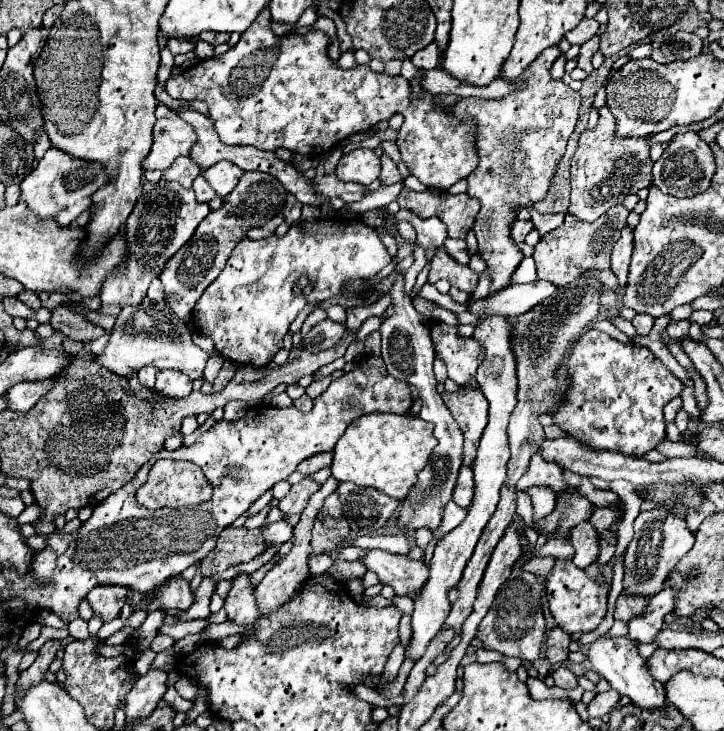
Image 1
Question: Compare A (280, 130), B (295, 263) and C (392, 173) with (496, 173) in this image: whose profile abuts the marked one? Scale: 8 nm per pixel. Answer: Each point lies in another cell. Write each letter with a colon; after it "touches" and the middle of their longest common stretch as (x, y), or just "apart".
A: touches (474, 140)
B: apart
C: apart

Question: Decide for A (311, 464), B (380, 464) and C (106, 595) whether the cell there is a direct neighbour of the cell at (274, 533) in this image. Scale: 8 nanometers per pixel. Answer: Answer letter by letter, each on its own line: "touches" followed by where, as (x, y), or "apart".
A: apart
B: apart
C: apart

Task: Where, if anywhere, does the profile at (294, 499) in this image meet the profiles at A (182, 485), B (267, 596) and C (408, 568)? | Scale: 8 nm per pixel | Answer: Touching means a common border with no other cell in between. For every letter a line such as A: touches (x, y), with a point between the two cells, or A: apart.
A: apart
B: touches (306, 504)
C: apart

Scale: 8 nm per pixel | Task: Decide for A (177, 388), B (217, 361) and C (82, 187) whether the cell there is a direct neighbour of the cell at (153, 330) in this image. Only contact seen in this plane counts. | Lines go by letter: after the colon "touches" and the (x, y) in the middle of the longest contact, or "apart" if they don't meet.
A: touches (177, 370)
B: touches (206, 363)
C: apart

